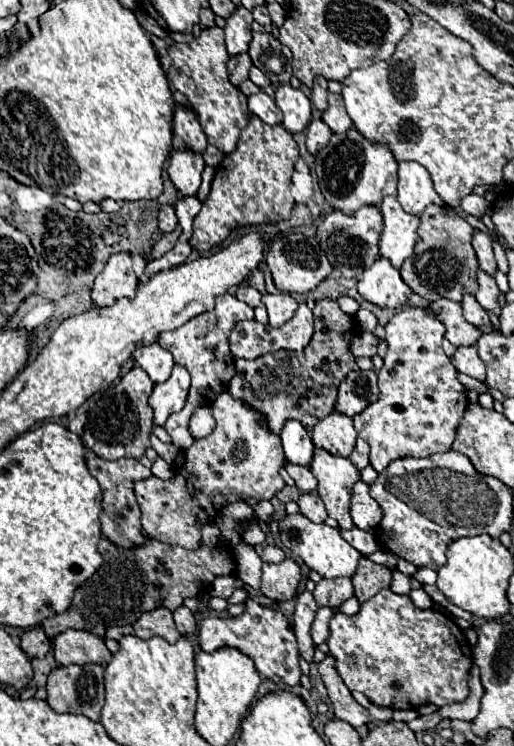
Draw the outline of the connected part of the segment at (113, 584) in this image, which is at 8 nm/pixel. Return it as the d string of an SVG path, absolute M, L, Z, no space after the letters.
M101 538L97 544L97 552L103 556L103 564L99 566L97 574L93 574L75 590L73 602L67 612L43 620L43 630L49 638L55 638L67 628L89 630L95 636L103 638L107 626L133 624L141 614L151 612L159 606L177 610L185 598L209 592L211 582L217 576L235 574L235 564L231 562L227 546L215 550L209 550L207 546L185 550L181 546L169 546L155 538L147 538L143 546L123 550Z

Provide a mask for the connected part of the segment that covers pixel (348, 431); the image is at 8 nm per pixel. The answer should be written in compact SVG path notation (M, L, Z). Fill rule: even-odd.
M329 414L311 430L311 440L315 448L321 448L333 456L349 458L357 440L357 432L349 416Z

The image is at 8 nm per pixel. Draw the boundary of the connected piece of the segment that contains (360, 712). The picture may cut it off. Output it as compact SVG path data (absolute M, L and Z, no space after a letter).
M327 654L327 658L317 666L319 668L319 674L327 686L327 692L329 692L329 698L333 702L333 708L335 708L335 718L339 720L345 720L347 724L351 724L353 728L359 728L359 726L373 722L373 719L369 711L363 706L359 706L351 692L347 690L347 686L343 684L343 680L339 678L337 670L335 670L335 660L331 654Z

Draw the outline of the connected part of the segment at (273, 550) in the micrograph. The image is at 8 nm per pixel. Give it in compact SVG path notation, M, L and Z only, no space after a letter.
M267 546L265 550L263 550L263 554L261 554L261 560L263 562L273 562L273 564L277 564L277 562L283 562L285 560L285 554L283 554L283 550L279 550L277 546Z

